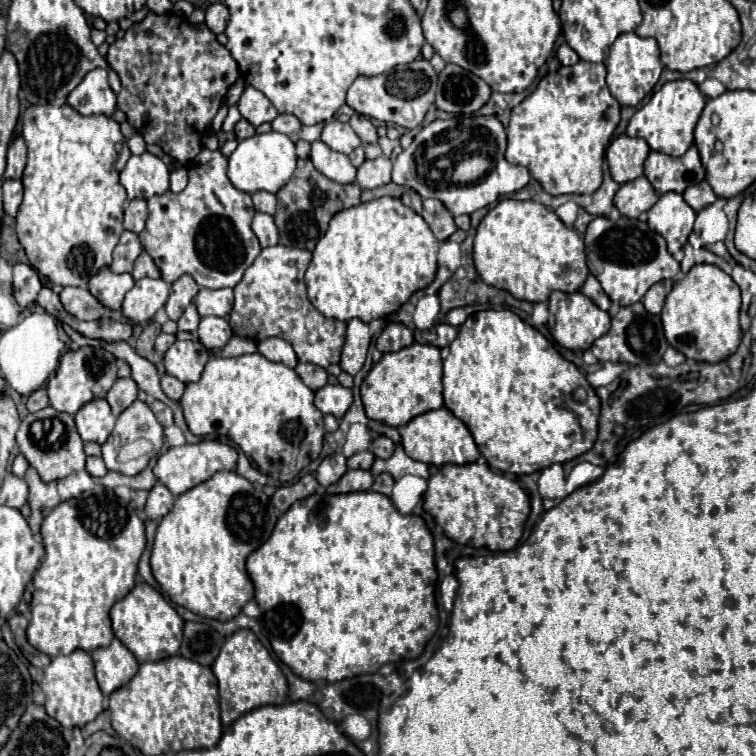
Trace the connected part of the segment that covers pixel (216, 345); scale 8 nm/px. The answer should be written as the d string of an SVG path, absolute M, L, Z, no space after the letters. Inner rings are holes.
M202 317L198 327L198 339L206 349L220 351L232 339L232 329L222 317Z

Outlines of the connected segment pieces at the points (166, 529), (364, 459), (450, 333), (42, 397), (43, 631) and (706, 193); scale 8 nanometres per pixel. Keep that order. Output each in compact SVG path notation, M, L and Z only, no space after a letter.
M234 471L216 473L208 481L176 497L174 509L160 521L150 559L152 575L176 605L186 607L200 617L230 621L248 601L254 599L254 587L246 573L246 557L268 541L276 521L278 511L272 507L264 491L258 491L250 481Z
M362 451L362 453L356 453L348 459L348 469L370 469L372 463L374 463L374 455L370 451Z
M440 323L440 325L434 325L432 329L426 329L426 331L416 329L414 339L418 343L428 343L428 345L434 345L434 347L442 349L442 347L448 347L454 341L456 333L458 333L456 327L452 327L448 323Z
M40 387L38 391L34 391L30 397L28 397L28 403L26 403L28 411L34 413L34 411L40 411L44 407L48 407L48 395L46 395L46 389Z
M82 493L80 497L72 497L54 507L44 517L40 533L46 555L34 575L36 591L30 603L32 617L26 631L28 643L50 657L70 655L76 649L94 651L98 647L108 647L114 639L108 611L116 601L120 601L134 589L138 561L146 547L144 521L138 517L136 507L132 503L122 501L114 493Z
M700 181L684 191L684 199L694 211L700 211L706 205L712 205L716 201L716 193L712 191L712 187L706 181Z

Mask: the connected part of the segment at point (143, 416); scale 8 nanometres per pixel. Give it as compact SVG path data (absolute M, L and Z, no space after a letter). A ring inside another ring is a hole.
M134 401L118 417L110 439L102 445L102 459L110 471L122 471L126 475L136 475L148 465L152 455L158 455L158 451L162 449L162 443L164 443L162 425L156 421L156 417L152 415L152 411L146 403ZM138 439L148 439L154 445L154 451L148 455L142 455L138 459L120 461L118 455L120 455L122 447L126 447L128 443L134 443Z

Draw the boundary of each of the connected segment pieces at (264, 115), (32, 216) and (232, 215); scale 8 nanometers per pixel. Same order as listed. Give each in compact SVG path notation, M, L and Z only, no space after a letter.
M246 87L240 101L238 101L238 109L242 113L242 117L252 123L254 127L262 125L262 123L272 123L278 115L278 111L274 109L274 105L254 87Z
M32 105L26 109L24 117L22 117L22 137L26 141L26 147L28 147L28 163L26 163L26 169L24 169L24 175L22 175L22 185L24 185L24 201L20 205L20 211L18 211L18 217L16 217L16 233L18 233L18 241L20 245L24 247L26 251L26 257L28 257L28 263L44 277L48 277L52 281L52 285L72 285L72 287L88 287L88 281L90 277L94 277L102 267L108 267L112 263L112 249L118 245L118 239L124 231L122 227L122 215L124 215L124 201L126 201L126 191L124 187L118 185L118 173L122 171L122 167L126 165L126 161L130 159L130 149L126 145L126 139L120 131L120 125L106 117L106 115L90 115L90 117L84 117L80 115L76 109L68 107L68 105Z
M202 149L200 155L190 165L190 179L188 187L182 193L166 191L164 195L154 195L148 199L148 221L144 231L138 235L144 251L154 259L156 267L162 273L166 283L174 283L180 275L190 275L200 287L206 289L222 289L222 287L236 287L244 275L244 271L254 263L260 253L260 245L256 235L250 229L254 207L252 199L244 191L236 191L226 177L228 159L216 149Z

